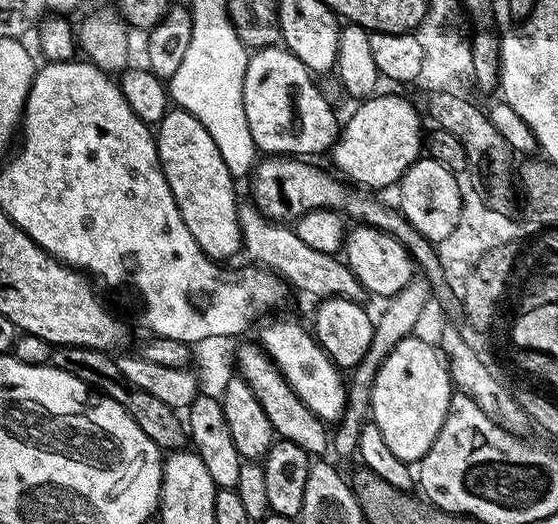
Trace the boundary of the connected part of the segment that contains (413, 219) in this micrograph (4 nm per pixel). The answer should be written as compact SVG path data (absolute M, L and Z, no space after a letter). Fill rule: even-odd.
M429 155L419 156L406 168L401 181L396 186L398 192L397 208L406 222L409 223L424 239L437 243L447 239L456 229L460 219L462 199L455 173L448 171L448 167L440 167Z

